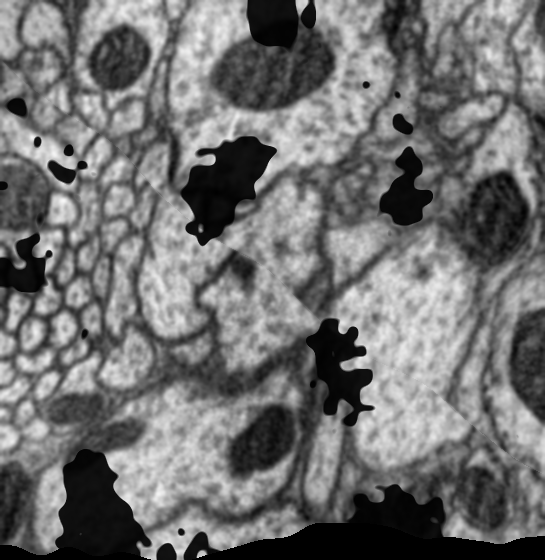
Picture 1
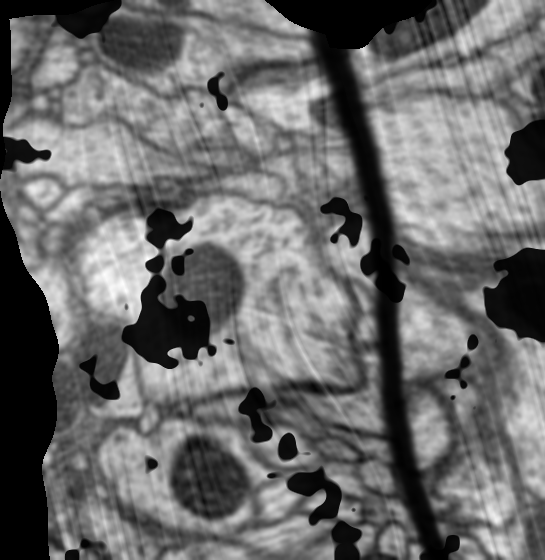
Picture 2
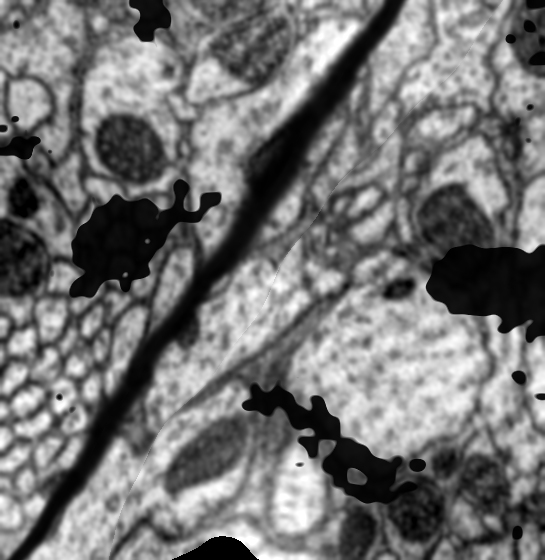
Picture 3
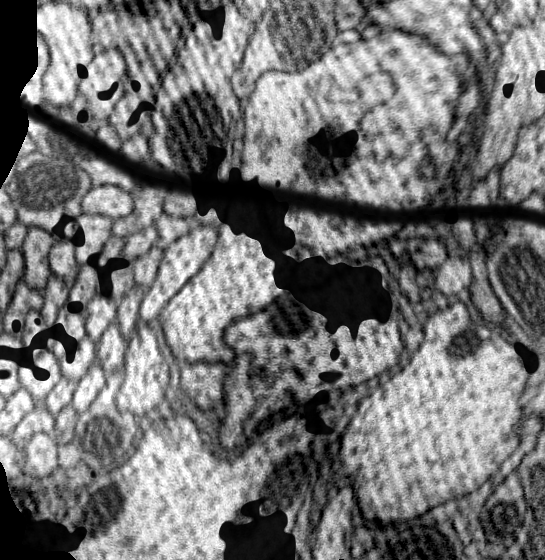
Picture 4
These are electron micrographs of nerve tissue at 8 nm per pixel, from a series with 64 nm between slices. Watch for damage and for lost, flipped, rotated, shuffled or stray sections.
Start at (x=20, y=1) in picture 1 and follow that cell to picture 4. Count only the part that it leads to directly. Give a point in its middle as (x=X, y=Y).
(x=68, y=33)

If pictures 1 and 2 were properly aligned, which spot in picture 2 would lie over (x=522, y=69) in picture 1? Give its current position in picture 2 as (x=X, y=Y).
(x=189, y=83)

